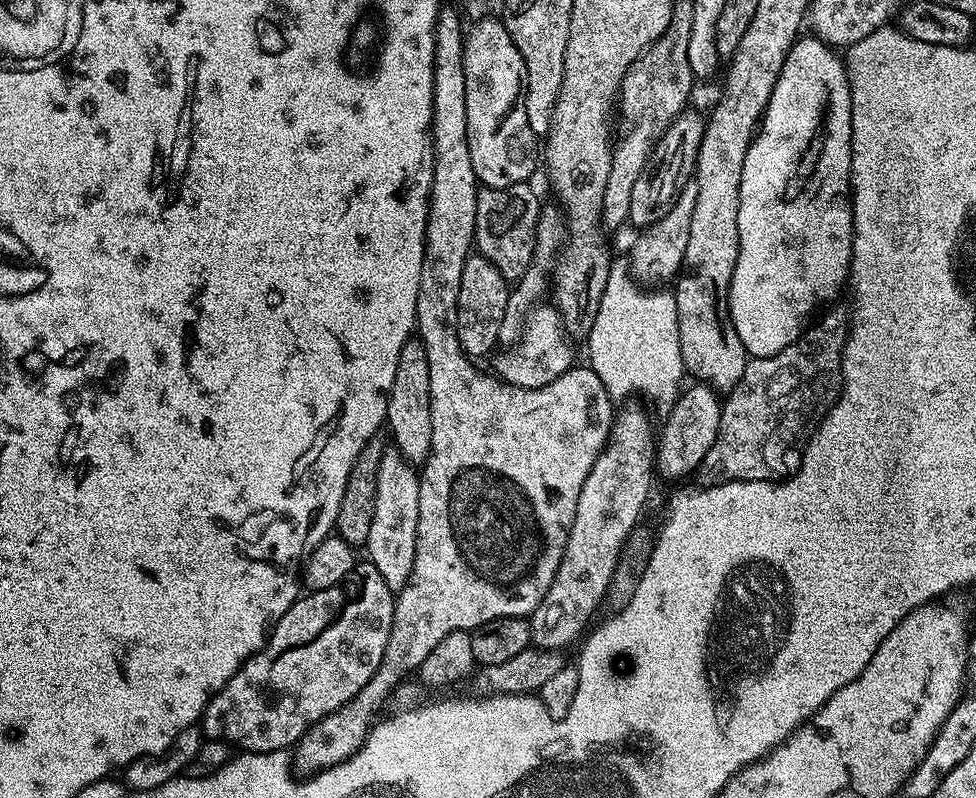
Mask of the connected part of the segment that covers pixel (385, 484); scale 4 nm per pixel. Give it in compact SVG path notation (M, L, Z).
M386 454L378 468L378 498L374 502L374 523L370 526L370 538L366 545L367 559L382 574L386 586L399 590L408 583L418 530L418 498L421 477L417 471L398 454Z

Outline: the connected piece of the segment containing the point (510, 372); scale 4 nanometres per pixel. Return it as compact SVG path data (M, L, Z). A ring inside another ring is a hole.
M555 306L544 307L537 307L533 311L524 323L524 334L520 343L505 351L508 353L497 362L495 371L505 384L513 384L519 388L541 388L573 367L572 348L568 345L570 336L560 320L560 312Z

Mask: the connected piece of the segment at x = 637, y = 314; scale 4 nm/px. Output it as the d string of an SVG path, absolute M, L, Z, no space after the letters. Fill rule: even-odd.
M613 259L612 269L606 278L606 290L602 290L598 318L594 318L594 326L586 337L588 356L592 359L589 360L590 367L596 371L598 378L602 378L602 386L606 386L613 401L620 402L623 396L632 396L636 391L640 391L648 396L661 396L665 402L671 402L681 391L680 379L685 379L686 376L678 334L676 298L671 291L647 292L639 286L644 287L630 275L629 261Z

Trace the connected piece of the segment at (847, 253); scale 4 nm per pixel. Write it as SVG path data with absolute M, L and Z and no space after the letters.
M815 35L806 36L797 39L788 51L782 74L778 74L778 82L774 86L774 94L770 94L770 102L742 166L742 182L738 190L738 256L728 287L728 316L749 357L773 356L778 354L778 350L786 350L786 346L793 344L806 327L804 319L819 304L832 302L827 300L834 299L843 284L845 287L852 267L852 91L848 69L837 49Z

